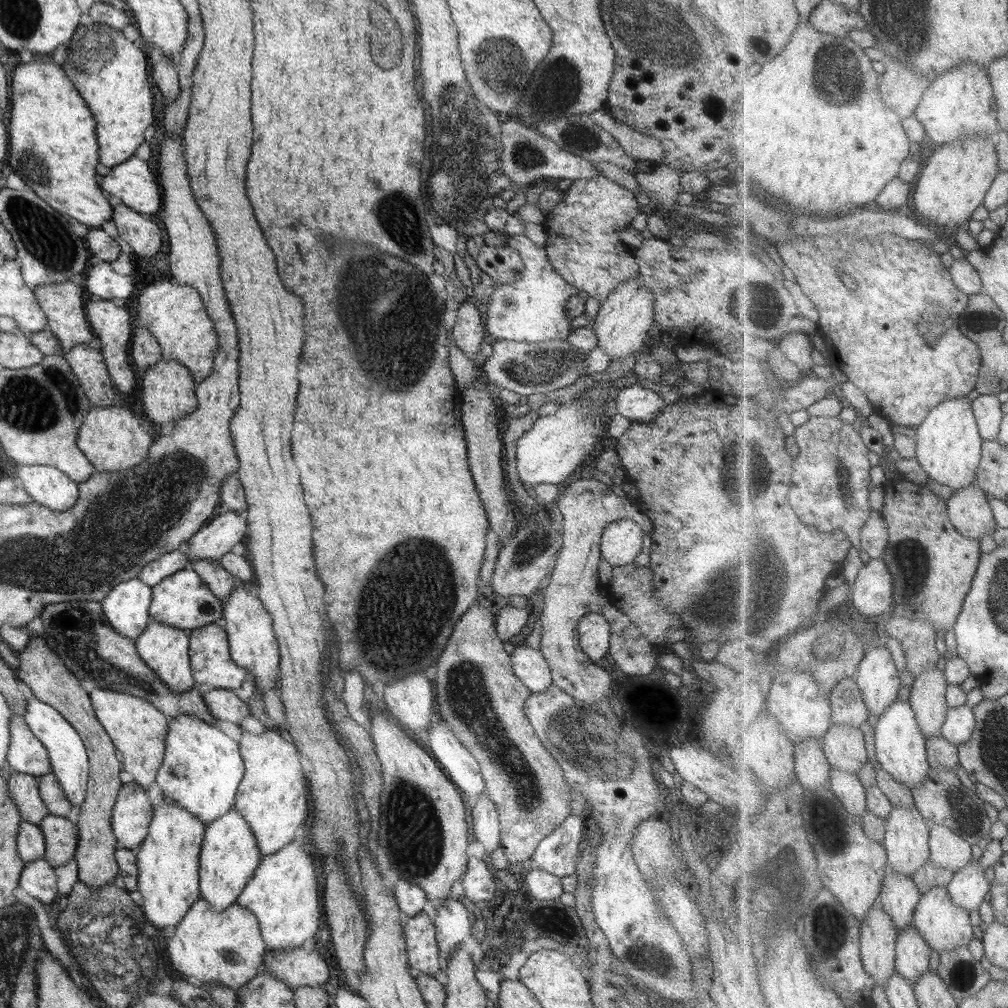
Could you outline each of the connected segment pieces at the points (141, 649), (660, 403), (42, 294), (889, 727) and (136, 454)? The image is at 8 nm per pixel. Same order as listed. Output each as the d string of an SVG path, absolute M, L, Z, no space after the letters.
M149 619L144 632L135 638L134 646L140 658L154 670L155 674L168 686L175 694L182 694L192 690L195 680L192 677L189 659L189 632L168 626L168 624L152 621Z
M640 384L616 391L612 399L616 404L616 412L636 424L650 422L666 406L666 402L656 392L652 392Z
M74 278L64 282L36 286L33 291L42 311L48 317L48 326L46 326L45 331L52 332L56 336L62 349L64 349L64 354L72 347L88 343L92 339L92 328L89 326L84 308L87 292L80 279Z
M898 700L879 719L876 727L877 757L879 762L896 779L906 783L912 789L912 792L916 792L916 789L928 779L932 769L929 760L929 738L922 730L923 726L920 725L919 716L911 700L908 702Z
M118 404L92 406L80 425L76 440L76 445L96 467L97 472L121 472L144 462L153 443L152 436L140 425L138 418Z

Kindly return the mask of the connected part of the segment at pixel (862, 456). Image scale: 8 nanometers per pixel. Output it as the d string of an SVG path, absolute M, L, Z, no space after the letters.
M838 415L813 416L804 426L796 428L795 436L800 454L796 458L796 471L793 475L792 506L799 512L800 518L808 523L808 526L814 526L824 532L844 530L852 539L853 546L859 551L864 551L862 530L872 518L870 492L874 487L872 468L875 466L870 462L870 448L866 446L862 434L852 424L846 424Z

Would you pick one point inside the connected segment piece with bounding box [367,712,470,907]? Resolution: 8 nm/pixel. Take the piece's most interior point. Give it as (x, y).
(423, 827)

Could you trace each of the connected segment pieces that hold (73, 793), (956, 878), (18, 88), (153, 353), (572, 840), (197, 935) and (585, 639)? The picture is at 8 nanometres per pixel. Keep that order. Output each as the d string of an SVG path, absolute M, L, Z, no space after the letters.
M26 692L27 712L23 715L24 721L34 736L40 740L40 743L47 749L48 757L50 757L50 767L52 773L56 776L57 781L62 785L64 795L68 797L68 801L72 803L72 813L67 817L74 825L78 821L79 810L84 802L89 775L89 758L78 731L68 723L60 712L57 712L52 706L41 702L36 696Z
M972 860L964 869L954 873L949 883L950 895L958 905L974 912L984 904L991 893L992 885L986 876L986 865Z
M40 56L39 60L18 64L12 74L12 106L8 118L8 164L25 182L27 188L36 192L39 198L62 215L67 214L79 223L86 225L90 230L83 238L91 256L103 261L115 261L120 254L120 245L110 237L101 227L113 221L113 208L110 206L109 196L100 187L99 176L96 173L96 164L99 162L96 130L94 130L94 115L86 108L86 101L72 86L73 82L66 76L64 68L54 61L52 56Z
M171 279L148 286L140 294L140 308L133 322L130 362L139 374L160 359L182 363L190 369L197 382L203 381L211 373L219 336L216 335L214 322L208 317L200 293L194 287L178 285Z
M571 815L552 834L540 840L531 859L536 868L554 876L572 876L585 841L585 816Z
M200 897L192 903L190 909L175 927L176 932L167 944L168 958L172 963L172 968L195 981L202 989L208 990L210 985L218 982L236 990L252 980L258 973L258 969L262 968L267 951L266 941L262 938L256 915L238 903L230 905L228 909L214 911L212 905Z
M586 613L579 618L576 630L582 650L593 663L612 651L611 628L603 614Z

